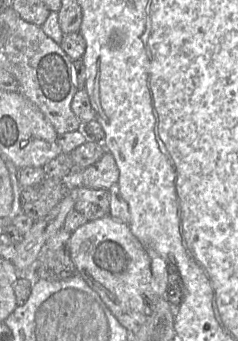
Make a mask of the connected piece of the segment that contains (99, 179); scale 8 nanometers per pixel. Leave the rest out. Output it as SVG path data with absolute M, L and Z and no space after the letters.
M105 152L100 160L80 171L79 184L88 188L109 190L118 181L119 168L110 152Z

